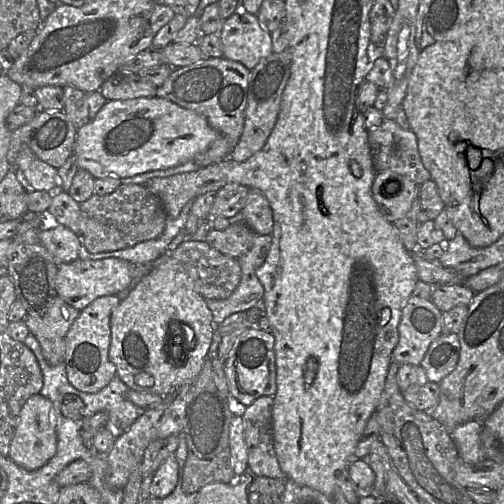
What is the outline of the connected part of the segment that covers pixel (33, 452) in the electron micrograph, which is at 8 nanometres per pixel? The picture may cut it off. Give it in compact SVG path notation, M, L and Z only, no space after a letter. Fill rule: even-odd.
M41 394L30 396L23 404L10 443L9 458L21 468L33 471L44 466L56 453L56 417L51 401Z

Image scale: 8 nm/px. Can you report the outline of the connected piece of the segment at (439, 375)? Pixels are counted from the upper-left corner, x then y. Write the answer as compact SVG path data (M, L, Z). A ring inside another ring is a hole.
M442 334L434 340L420 364L425 370L428 381L440 383L456 368L459 355L458 334Z

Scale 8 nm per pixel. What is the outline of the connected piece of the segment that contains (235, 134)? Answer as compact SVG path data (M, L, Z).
M224 57L208 58L189 66L173 68L166 81L157 87L155 97L164 98L203 115L218 132L219 137L210 147L194 158L193 161L199 167L228 159L239 141L244 126L250 71L237 61Z

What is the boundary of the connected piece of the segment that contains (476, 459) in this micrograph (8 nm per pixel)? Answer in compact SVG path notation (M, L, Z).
M469 420L450 432L458 451L458 457L466 464L478 464L485 459L480 442L481 430L481 421Z

